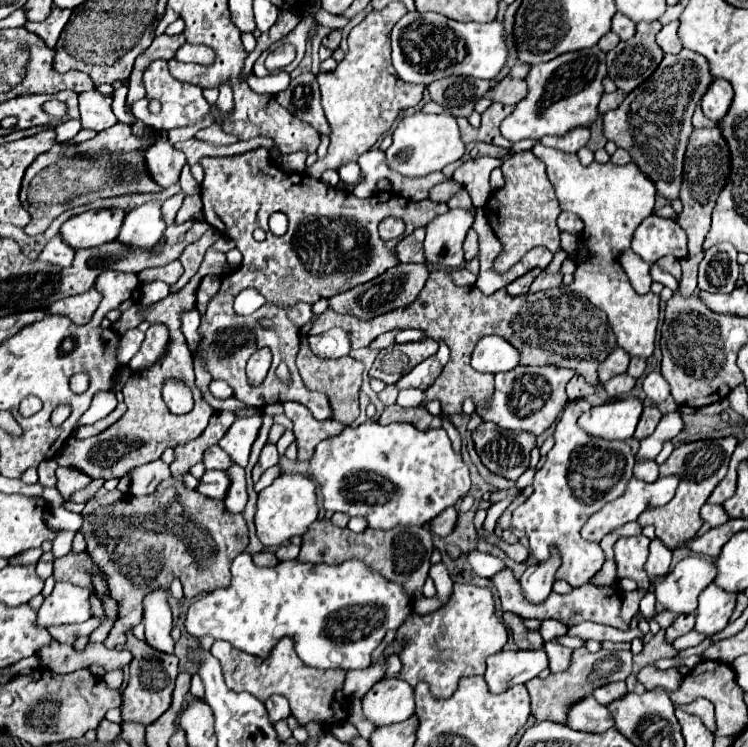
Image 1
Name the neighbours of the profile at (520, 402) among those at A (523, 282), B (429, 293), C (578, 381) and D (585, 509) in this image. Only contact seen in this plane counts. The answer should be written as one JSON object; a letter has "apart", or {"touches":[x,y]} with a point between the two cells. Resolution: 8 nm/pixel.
{"A":"apart","B":{"touches":[550,364]},"C":{"touches":[566,386]},"D":{"touches":[560,413]}}

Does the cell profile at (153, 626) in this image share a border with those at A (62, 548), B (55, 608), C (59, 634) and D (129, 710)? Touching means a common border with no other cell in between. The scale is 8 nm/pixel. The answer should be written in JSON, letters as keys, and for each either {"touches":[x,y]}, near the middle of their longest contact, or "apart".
{"A":"apart","B":"apart","C":"apart","D":{"touches":[155,648]}}

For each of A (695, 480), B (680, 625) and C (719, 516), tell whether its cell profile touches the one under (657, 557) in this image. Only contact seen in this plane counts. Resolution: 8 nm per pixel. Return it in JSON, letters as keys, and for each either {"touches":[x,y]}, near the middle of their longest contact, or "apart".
{"A":{"touches":[663,544]},"B":"apart","C":"apart"}

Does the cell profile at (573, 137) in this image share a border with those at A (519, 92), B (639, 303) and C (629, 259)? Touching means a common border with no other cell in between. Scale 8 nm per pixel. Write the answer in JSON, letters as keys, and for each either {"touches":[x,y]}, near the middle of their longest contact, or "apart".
{"A":"apart","B":{"touches":[557,148]},"C":"apart"}

